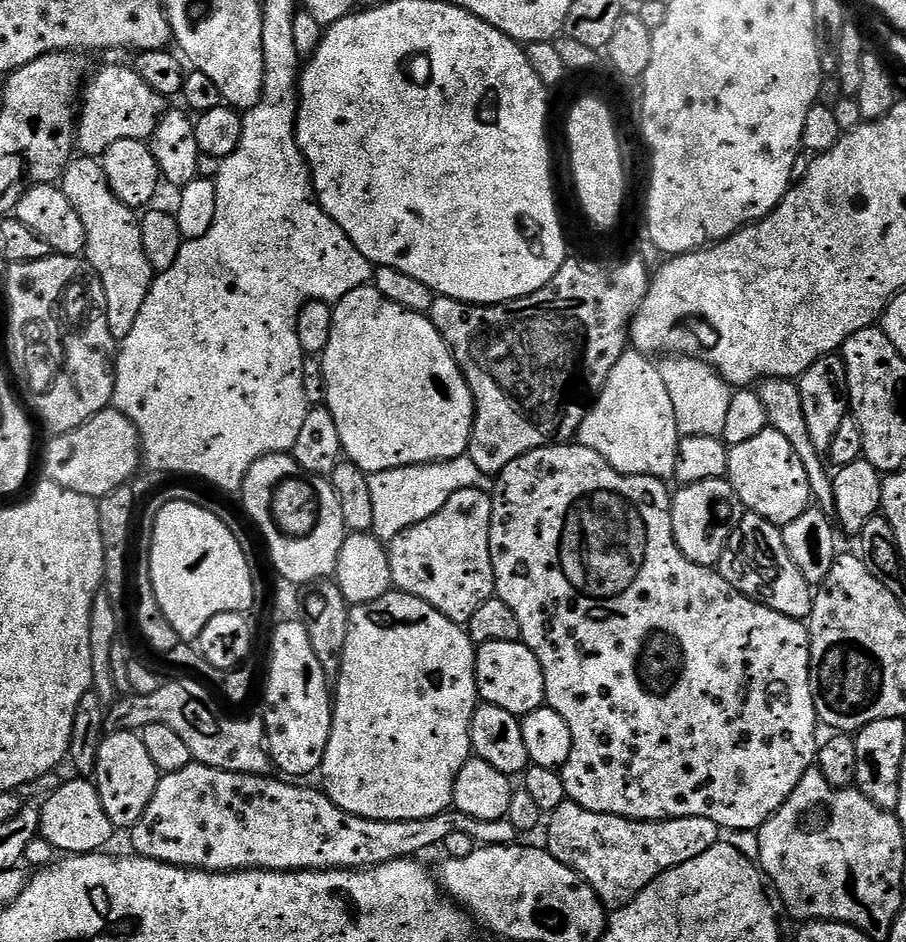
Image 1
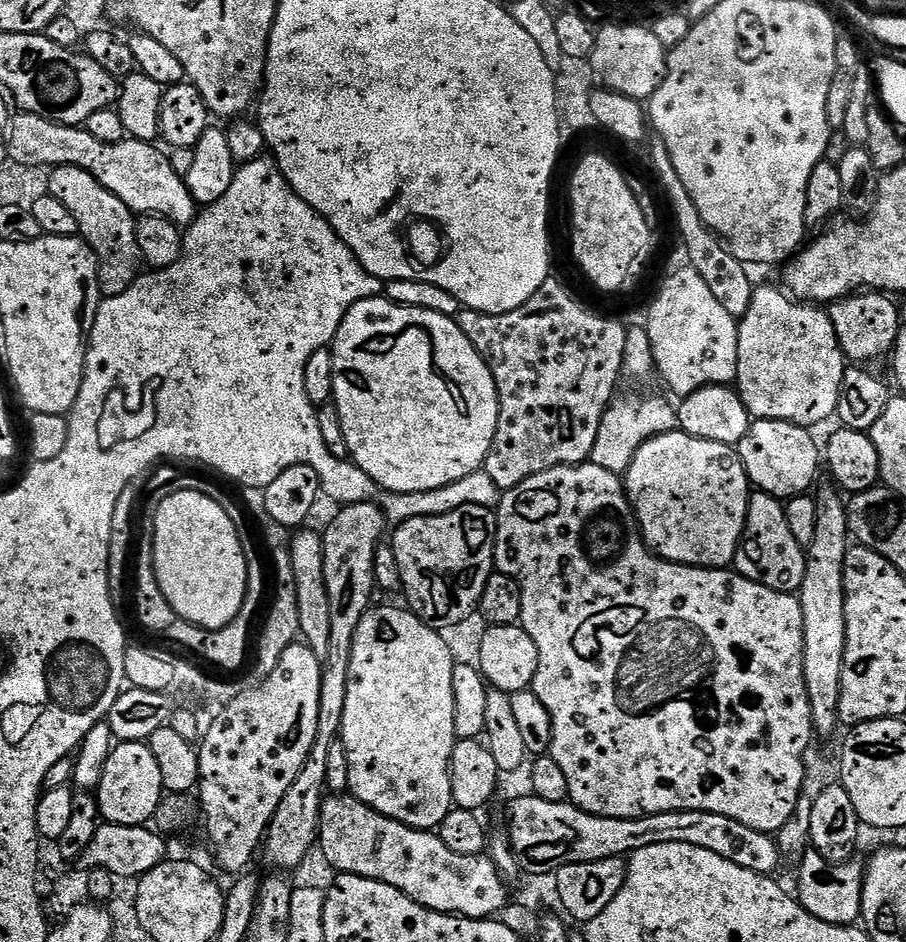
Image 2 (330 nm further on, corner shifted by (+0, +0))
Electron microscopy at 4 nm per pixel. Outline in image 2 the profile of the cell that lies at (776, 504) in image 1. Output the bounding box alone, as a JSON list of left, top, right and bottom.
[738,419,822,502]

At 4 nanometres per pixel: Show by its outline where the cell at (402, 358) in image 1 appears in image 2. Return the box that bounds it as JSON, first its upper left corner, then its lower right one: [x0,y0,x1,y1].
[330,295,500,494]

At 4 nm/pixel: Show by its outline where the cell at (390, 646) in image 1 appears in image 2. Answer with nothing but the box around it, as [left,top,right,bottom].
[340,607,456,830]

